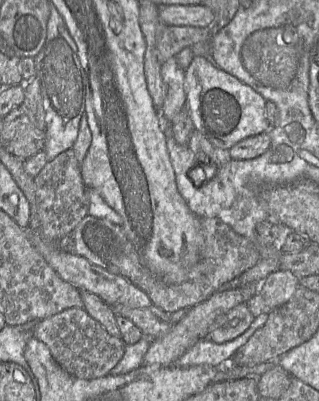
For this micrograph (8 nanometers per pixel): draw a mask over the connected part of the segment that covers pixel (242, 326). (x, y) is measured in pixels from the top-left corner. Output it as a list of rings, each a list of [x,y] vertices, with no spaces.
[[[241,303],[216,318],[206,339],[217,344],[232,341],[244,333],[254,319],[247,304]]]

